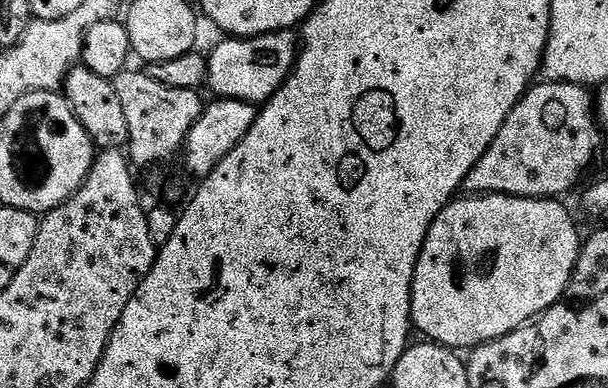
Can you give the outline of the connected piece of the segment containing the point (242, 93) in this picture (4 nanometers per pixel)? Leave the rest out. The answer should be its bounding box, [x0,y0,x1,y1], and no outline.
[206,30,298,105]

